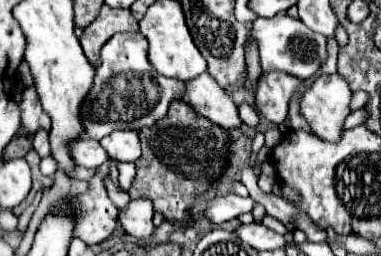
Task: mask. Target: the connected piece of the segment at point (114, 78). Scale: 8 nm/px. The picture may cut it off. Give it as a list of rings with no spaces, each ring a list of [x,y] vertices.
[[[122,32],[122,34],[114,34],[100,50],[102,54],[102,62],[100,66],[96,66],[96,76],[94,76],[94,86],[90,88],[84,104],[82,104],[82,126],[84,126],[84,134],[92,140],[100,140],[106,134],[114,132],[114,130],[140,130],[142,126],[150,126],[152,122],[156,122],[158,118],[162,118],[168,112],[168,104],[172,102],[172,98],[182,98],[184,92],[184,82],[182,80],[172,80],[166,78],[162,74],[158,74],[148,58],[146,58],[146,38],[142,38],[140,32]]]

